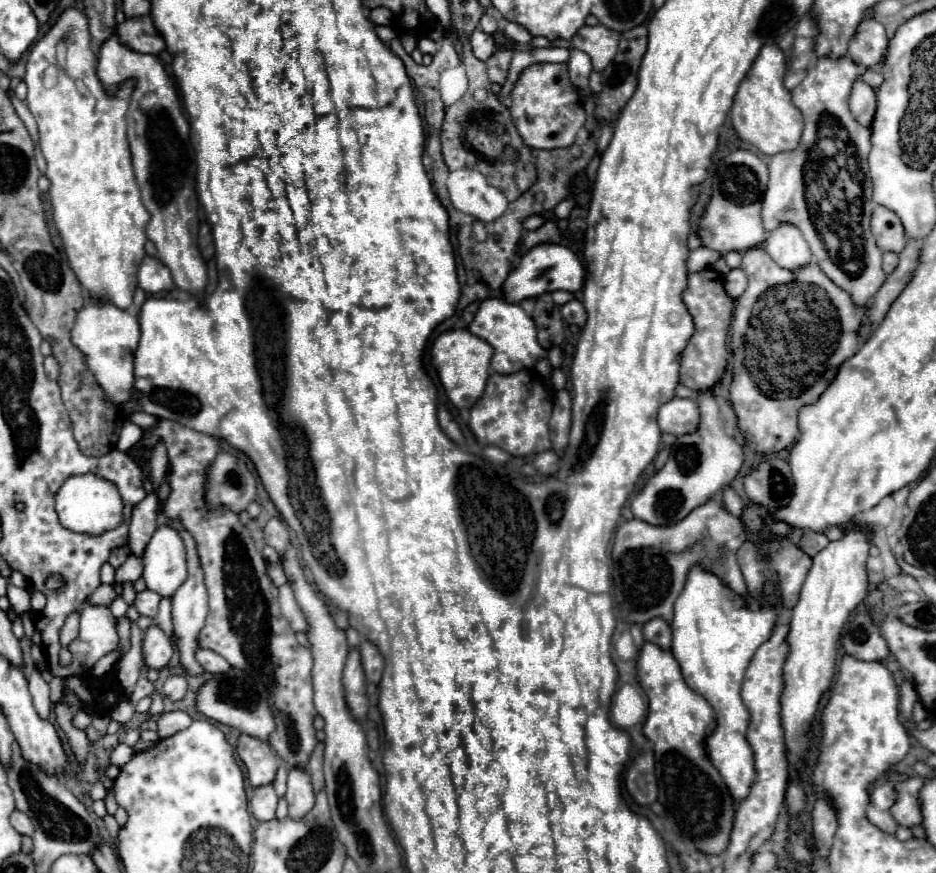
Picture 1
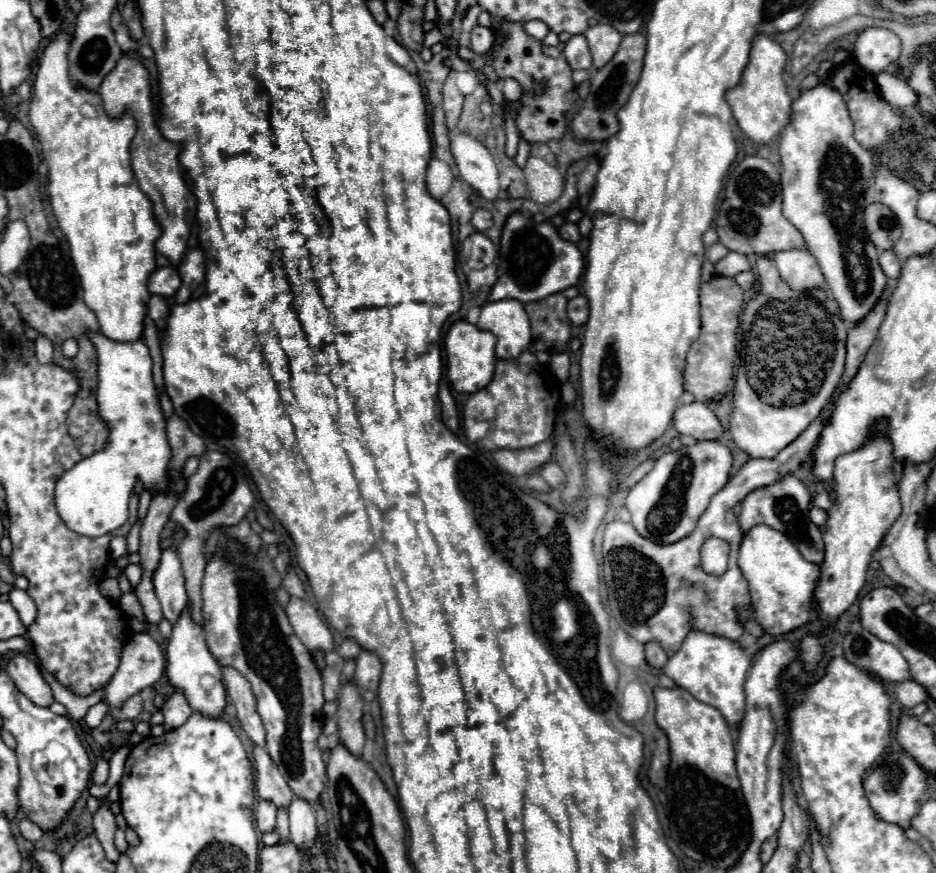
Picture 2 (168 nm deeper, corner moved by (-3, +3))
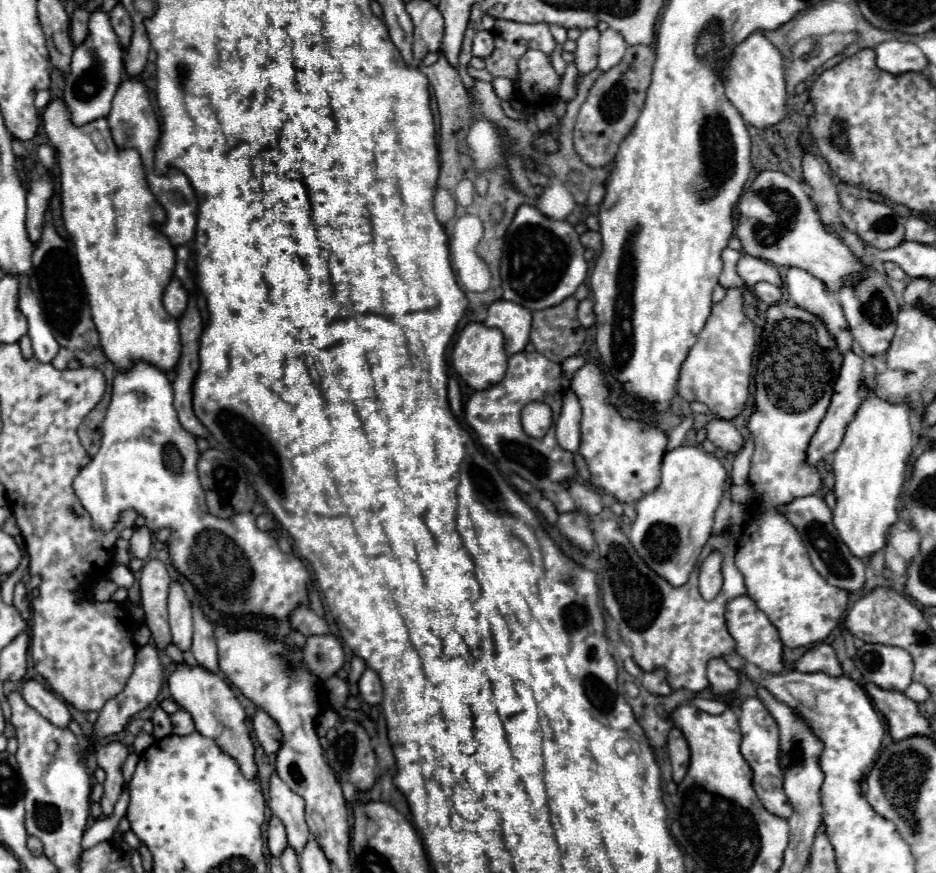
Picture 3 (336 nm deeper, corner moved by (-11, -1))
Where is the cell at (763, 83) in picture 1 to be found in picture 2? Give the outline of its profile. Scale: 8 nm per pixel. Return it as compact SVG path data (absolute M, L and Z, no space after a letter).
M758 34L752 42L750 62L742 74L740 84L726 92L726 100L732 106L732 114L740 130L756 144L772 144L788 126L788 120L792 120L792 100L782 78L786 60L786 52L778 42Z

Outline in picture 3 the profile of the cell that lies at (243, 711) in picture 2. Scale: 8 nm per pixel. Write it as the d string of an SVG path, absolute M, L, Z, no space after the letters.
M258 710L254 716L254 734L268 754L276 754L280 750L282 744L280 726L264 710Z

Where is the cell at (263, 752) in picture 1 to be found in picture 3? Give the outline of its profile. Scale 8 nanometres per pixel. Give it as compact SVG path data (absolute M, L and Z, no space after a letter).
M272 774L270 780L270 808L274 816L278 816L288 832L288 846L300 854L304 844L310 840L310 830L304 820L304 800L294 794L278 774Z

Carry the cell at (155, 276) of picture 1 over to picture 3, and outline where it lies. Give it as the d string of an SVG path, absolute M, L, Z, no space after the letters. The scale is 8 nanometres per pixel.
M172 278L172 282L168 284L168 288L164 292L164 308L168 310L170 316L180 318L184 314L186 306L188 306L188 292L178 278Z

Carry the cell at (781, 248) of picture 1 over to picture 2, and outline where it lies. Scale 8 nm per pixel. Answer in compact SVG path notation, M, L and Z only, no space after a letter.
M806 248L780 250L774 254L774 260L780 270L780 276L790 284L790 288L804 290L804 288L824 286L824 276L820 272L820 266Z

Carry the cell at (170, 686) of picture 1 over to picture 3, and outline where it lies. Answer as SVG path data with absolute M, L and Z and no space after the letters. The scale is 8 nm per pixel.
M178 710L176 714L172 714L172 726L174 726L174 734L178 736L188 736L194 732L192 716L186 710Z

